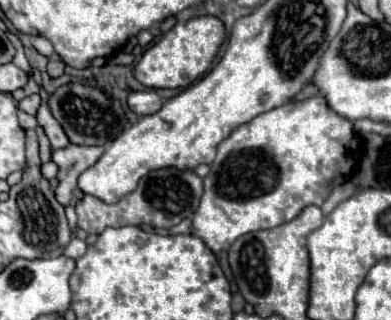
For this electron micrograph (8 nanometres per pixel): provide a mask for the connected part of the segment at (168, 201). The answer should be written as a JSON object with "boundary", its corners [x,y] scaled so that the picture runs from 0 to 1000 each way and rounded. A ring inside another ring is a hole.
{"boundary":[[[419,522],[384,534],[373,553],[358,559],[353,584],[312,616],[302,634],[266,634],[240,609],[215,609],[194,641],[199,709],[220,728],[256,734],[271,709],[317,709],[317,703],[389,703],[399,716],[435,716],[455,703],[465,684],[491,678],[517,616],[517,559],[491,528],[450,528]]]}

